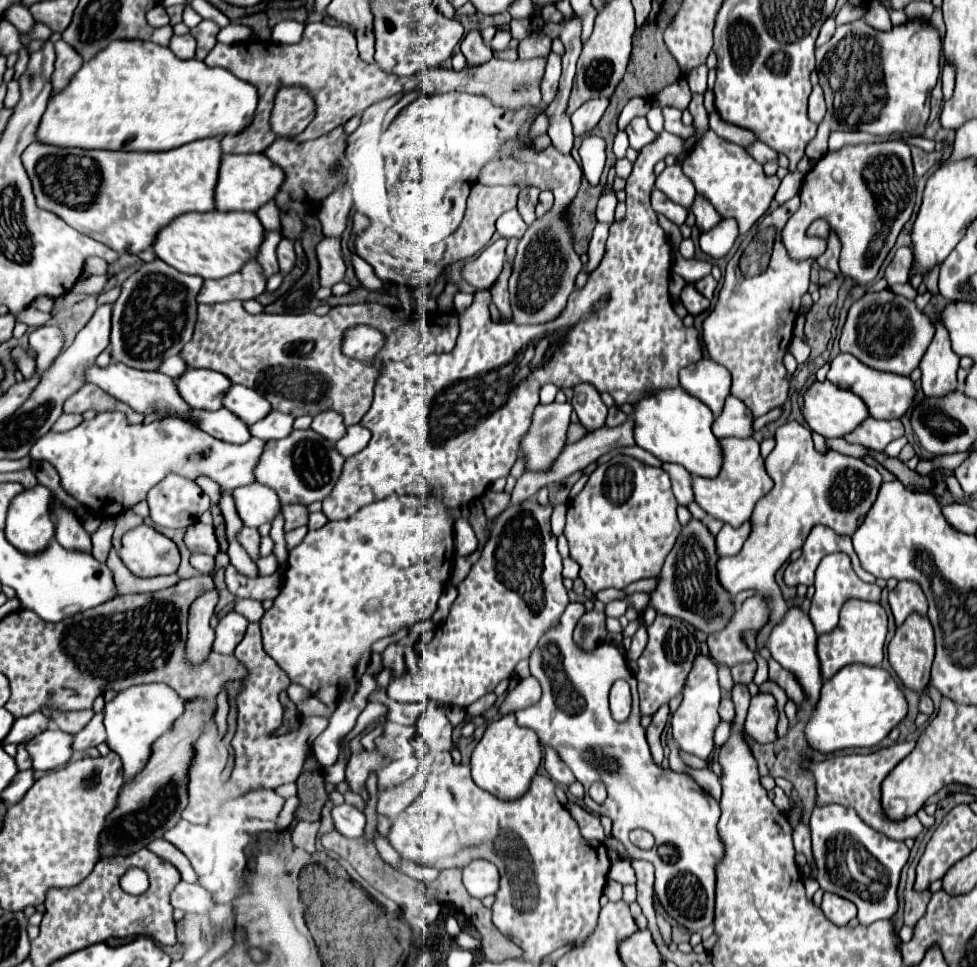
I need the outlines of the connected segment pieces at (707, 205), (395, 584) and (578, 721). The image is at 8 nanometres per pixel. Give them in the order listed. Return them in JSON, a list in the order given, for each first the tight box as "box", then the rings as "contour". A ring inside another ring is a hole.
[{"box":[691,194,721,232],"contour":[[[701,194],[695,196],[693,206],[691,206],[691,212],[695,214],[695,218],[697,218],[697,228],[699,228],[701,232],[711,230],[711,228],[721,220],[721,216],[717,214],[717,210],[711,206],[711,202],[707,202],[707,198],[703,198]]]},{"box":[261,496,455,704],"contour":[[[389,496],[385,500],[379,500],[375,504],[365,506],[363,510],[359,510],[357,514],[353,514],[347,520],[329,522],[321,530],[307,532],[303,542],[289,552],[289,568],[285,572],[285,584],[281,588],[281,594],[275,598],[273,606],[261,618],[261,632],[263,632],[265,652],[287,672],[291,682],[305,686],[309,692],[313,692],[313,696],[317,696],[325,704],[337,704],[339,694],[347,692],[347,686],[349,686],[351,678],[357,674],[361,660],[369,654],[369,648],[375,640],[379,640],[383,636],[391,636],[399,628],[411,628],[415,622],[433,616],[433,612],[437,608],[437,600],[439,600],[439,596],[443,592],[443,586],[449,580],[451,568],[453,568],[453,552],[455,552],[453,550],[453,524],[455,522],[449,518],[447,506],[441,504],[435,496],[433,498],[431,496],[429,498]]]},{"box":[515,602,723,932],"contour":[[[571,602],[559,618],[559,624],[547,630],[539,640],[539,646],[531,652],[529,670],[541,684],[541,698],[535,706],[515,712],[517,724],[527,726],[537,732],[543,746],[553,746],[563,762],[571,768],[575,778],[585,786],[585,806],[601,816],[609,816],[613,820],[613,836],[621,840],[627,848],[629,856],[649,860],[655,866],[655,894],[665,912],[677,920],[681,926],[689,928],[691,932],[701,932],[705,926],[713,924],[713,910],[715,910],[715,864],[723,858],[723,844],[717,836],[717,822],[719,822],[719,802],[705,794],[701,786],[687,774],[675,772],[671,768],[657,766],[651,758],[645,730],[641,728],[639,720],[639,696],[637,696],[637,680],[631,674],[627,660],[619,654],[615,646],[601,644],[591,654],[581,652],[573,642],[573,628],[577,620],[583,616],[585,606],[579,602]],[[617,678],[625,678],[631,686],[633,694],[633,708],[627,722],[615,722],[609,710],[609,688]],[[603,780],[607,786],[607,800],[605,804],[597,804],[587,794],[587,788],[595,782]],[[633,828],[645,828],[655,836],[655,844],[651,850],[641,850],[629,842],[629,832]]]}]

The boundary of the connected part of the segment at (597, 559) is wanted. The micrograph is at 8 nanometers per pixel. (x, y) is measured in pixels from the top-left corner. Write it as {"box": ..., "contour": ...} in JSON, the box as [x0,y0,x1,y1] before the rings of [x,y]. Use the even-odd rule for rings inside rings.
{"box":[565,456,681,594],"contour":[[[613,456],[609,462],[599,464],[591,472],[585,488],[569,502],[565,524],[571,558],[581,566],[579,578],[583,580],[585,588],[597,594],[603,588],[621,590],[641,578],[655,578],[655,574],[661,572],[661,566],[681,530],[675,508],[677,502],[671,494],[671,480],[667,472],[647,466],[631,456]]]}

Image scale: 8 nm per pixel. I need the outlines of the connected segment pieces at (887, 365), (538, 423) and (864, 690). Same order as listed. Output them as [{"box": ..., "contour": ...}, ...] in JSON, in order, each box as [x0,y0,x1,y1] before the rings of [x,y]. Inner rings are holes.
[{"box":[839,288,935,376],"contour":[[[887,288],[881,292],[867,292],[857,302],[853,302],[841,332],[839,348],[841,352],[853,354],[869,368],[909,376],[919,366],[933,336],[935,324],[931,322],[931,318],[921,312],[913,300],[893,294]]]},{"box":[519,404,571,470],"contour":[[[539,404],[533,414],[531,430],[521,442],[519,456],[527,458],[527,470],[547,470],[561,454],[567,440],[571,404]]]},{"box":[803,664,905,754],"contour":[[[849,664],[823,682],[819,700],[803,732],[807,744],[823,754],[845,748],[871,748],[877,746],[905,714],[905,696],[887,670],[879,666],[871,668],[863,664]]]}]

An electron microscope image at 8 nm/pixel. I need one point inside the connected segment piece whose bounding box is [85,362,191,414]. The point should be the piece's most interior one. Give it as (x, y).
(146, 392)

